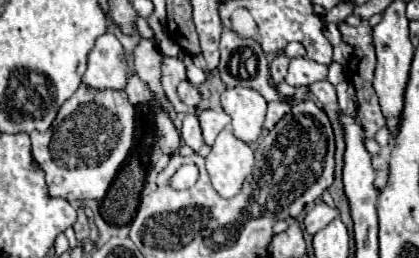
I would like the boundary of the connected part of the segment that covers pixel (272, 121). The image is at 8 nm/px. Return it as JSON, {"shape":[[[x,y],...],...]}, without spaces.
{"shape":[[[269,102],[267,118],[265,118],[265,128],[271,130],[289,110],[291,110],[291,104],[289,102]]]}

